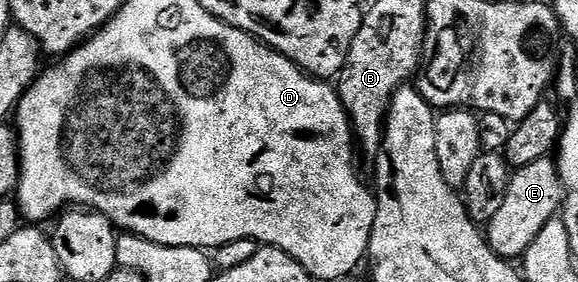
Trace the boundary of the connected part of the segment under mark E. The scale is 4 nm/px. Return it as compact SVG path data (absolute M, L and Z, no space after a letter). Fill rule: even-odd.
M549 157L536 160L527 167L515 169L510 175L508 192L504 196L504 204L496 211L496 216L485 227L486 241L501 258L507 260L521 259L532 240L540 236L540 232L562 209L562 181L558 175L558 167Z

